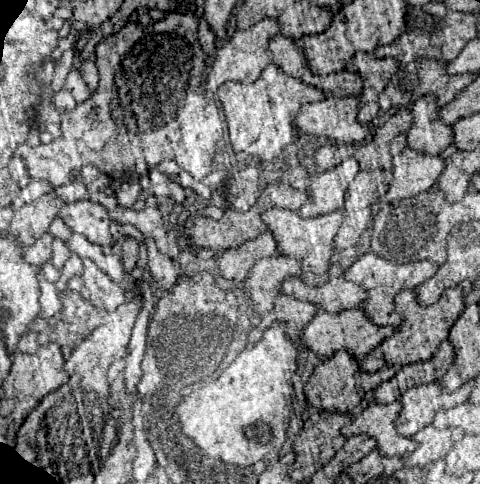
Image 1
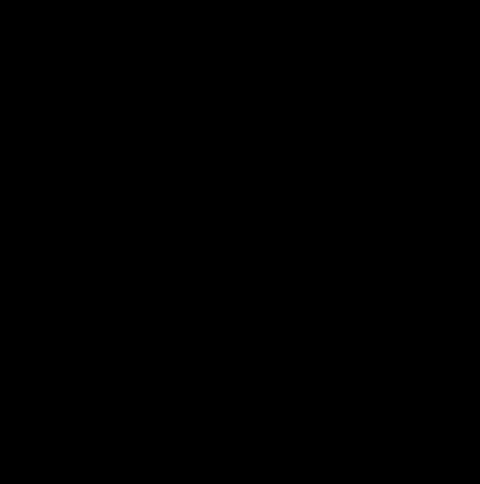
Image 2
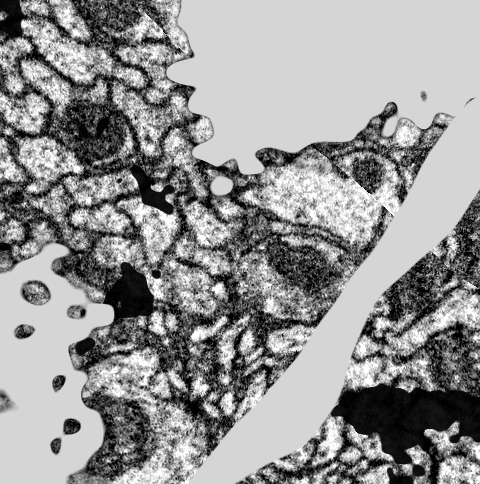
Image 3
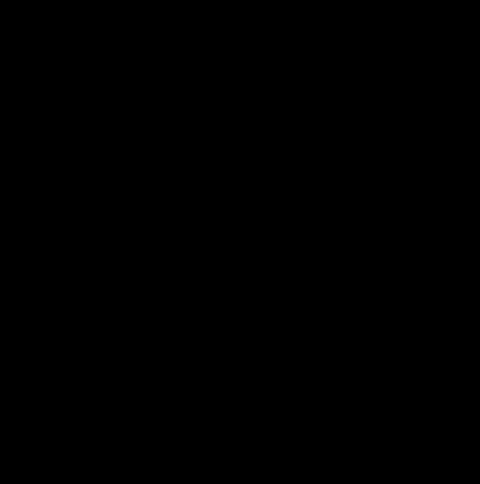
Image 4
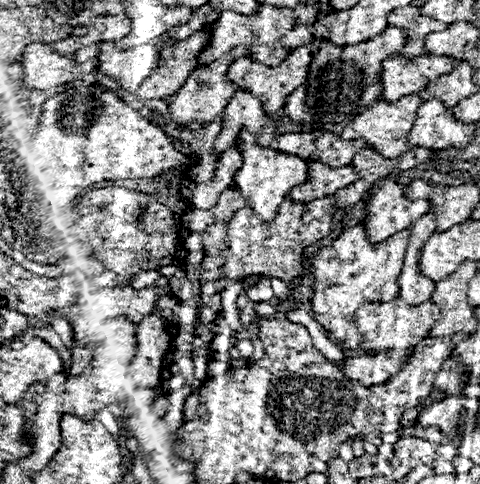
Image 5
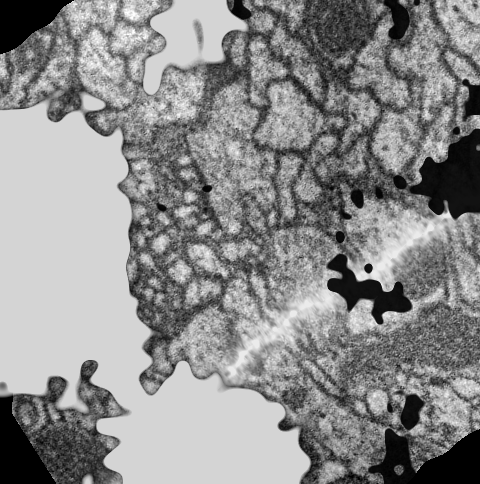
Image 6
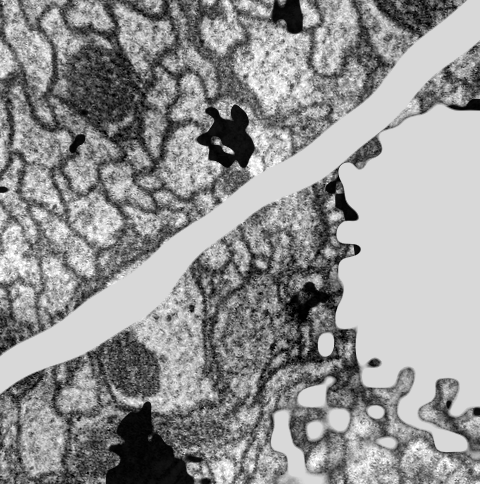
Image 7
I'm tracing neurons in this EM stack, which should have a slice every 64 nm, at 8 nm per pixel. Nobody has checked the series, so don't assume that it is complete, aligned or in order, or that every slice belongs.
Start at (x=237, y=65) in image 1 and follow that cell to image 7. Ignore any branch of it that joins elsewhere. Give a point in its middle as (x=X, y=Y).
(x=338, y=35)

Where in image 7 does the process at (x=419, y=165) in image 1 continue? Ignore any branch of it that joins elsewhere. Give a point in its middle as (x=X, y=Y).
(x=144, y=37)

